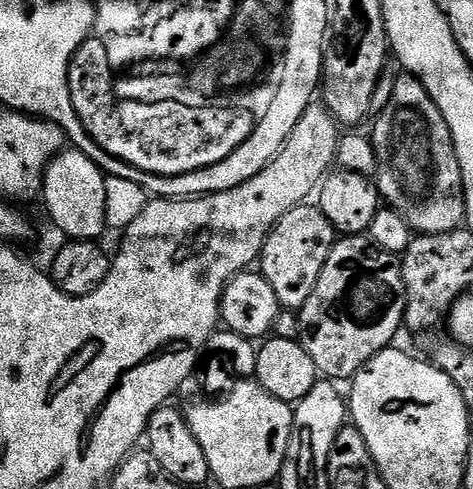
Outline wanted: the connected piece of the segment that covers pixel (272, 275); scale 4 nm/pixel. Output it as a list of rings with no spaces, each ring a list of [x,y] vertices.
[[[300,205],[293,208],[285,217],[275,222],[275,228],[267,234],[263,243],[263,251],[257,260],[258,270],[267,278],[269,285],[273,285],[273,293],[277,293],[280,308],[298,309],[309,301],[313,289],[317,285],[317,277],[321,277],[321,269],[325,269],[325,261],[337,242],[337,230],[326,219],[318,206]]]

